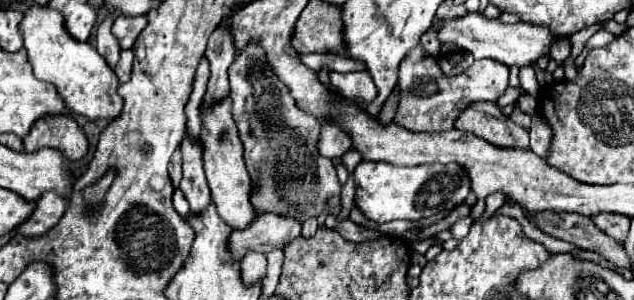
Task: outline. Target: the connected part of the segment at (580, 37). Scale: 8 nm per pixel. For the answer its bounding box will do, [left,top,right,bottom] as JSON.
[563,21,603,67]

